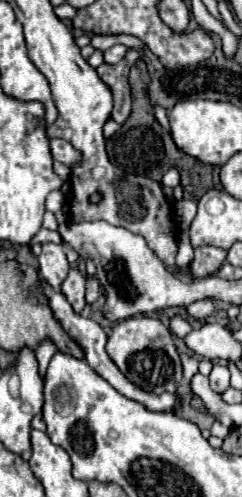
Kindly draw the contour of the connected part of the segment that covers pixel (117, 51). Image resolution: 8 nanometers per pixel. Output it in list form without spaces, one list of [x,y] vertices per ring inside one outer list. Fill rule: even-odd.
[[[114,45],[114,47],[106,49],[106,51],[104,51],[104,63],[108,63],[108,65],[120,63],[122,57],[126,55],[126,51],[128,51],[128,47],[124,47],[124,45]]]

